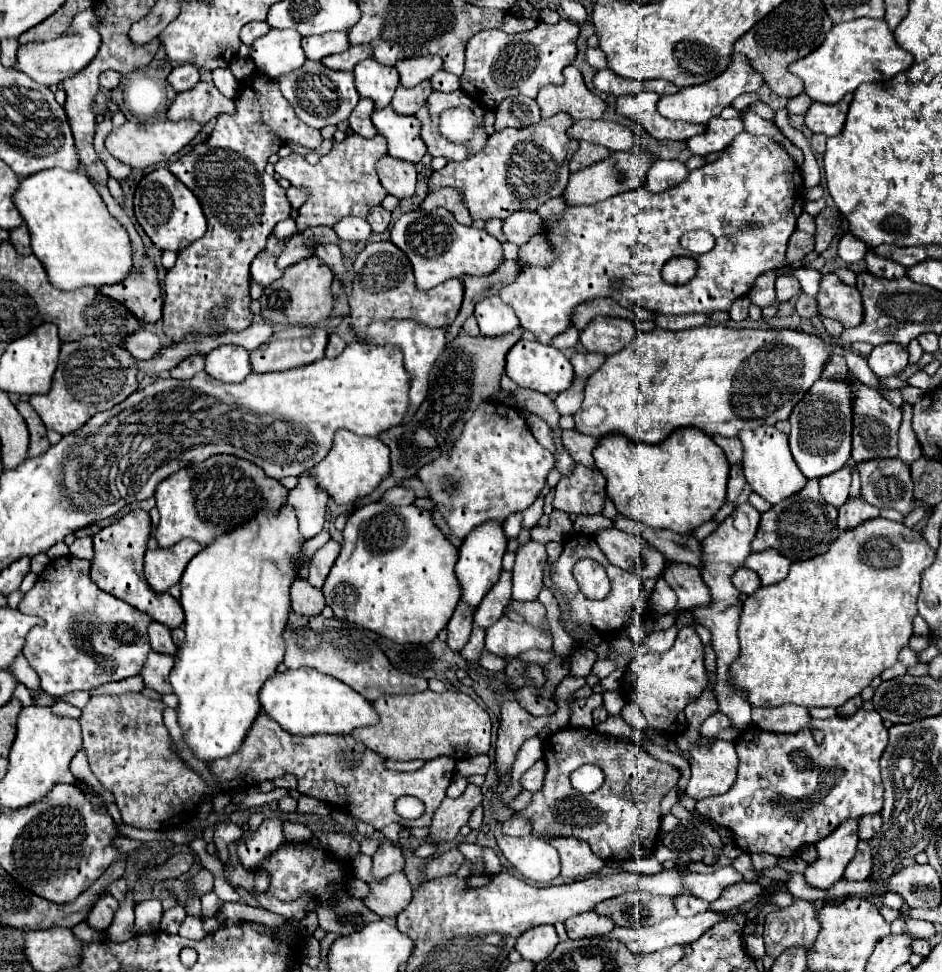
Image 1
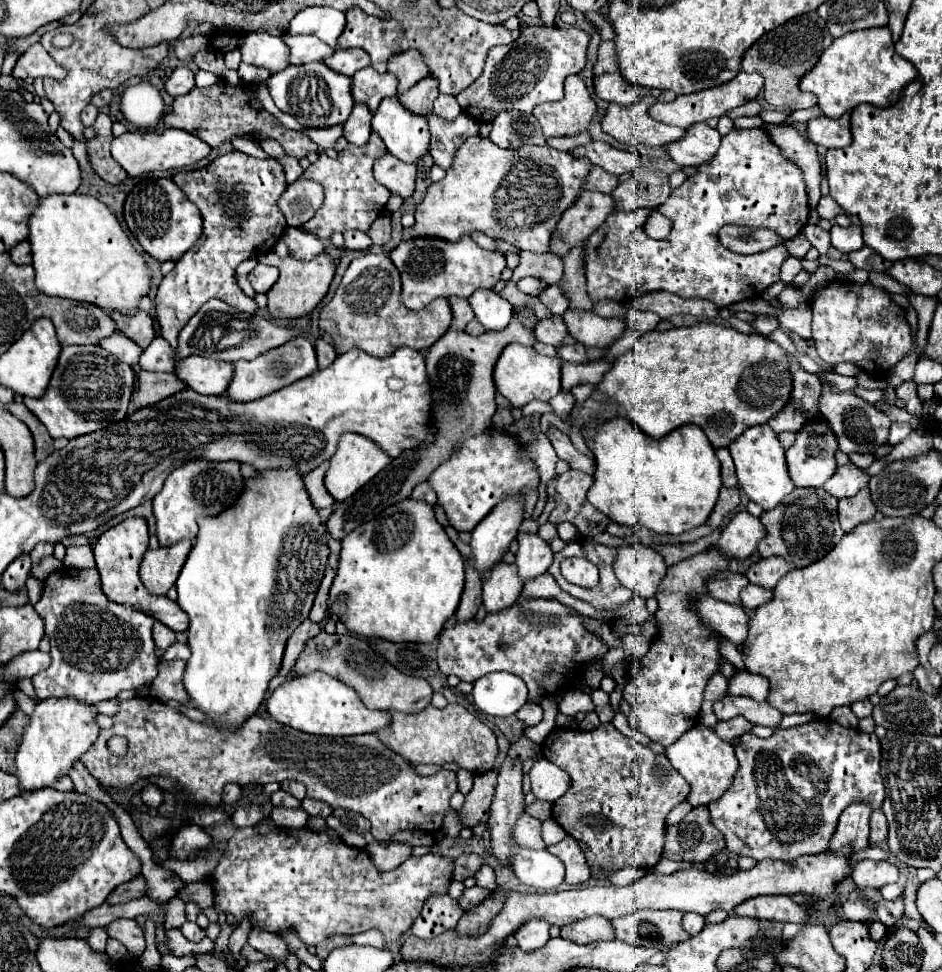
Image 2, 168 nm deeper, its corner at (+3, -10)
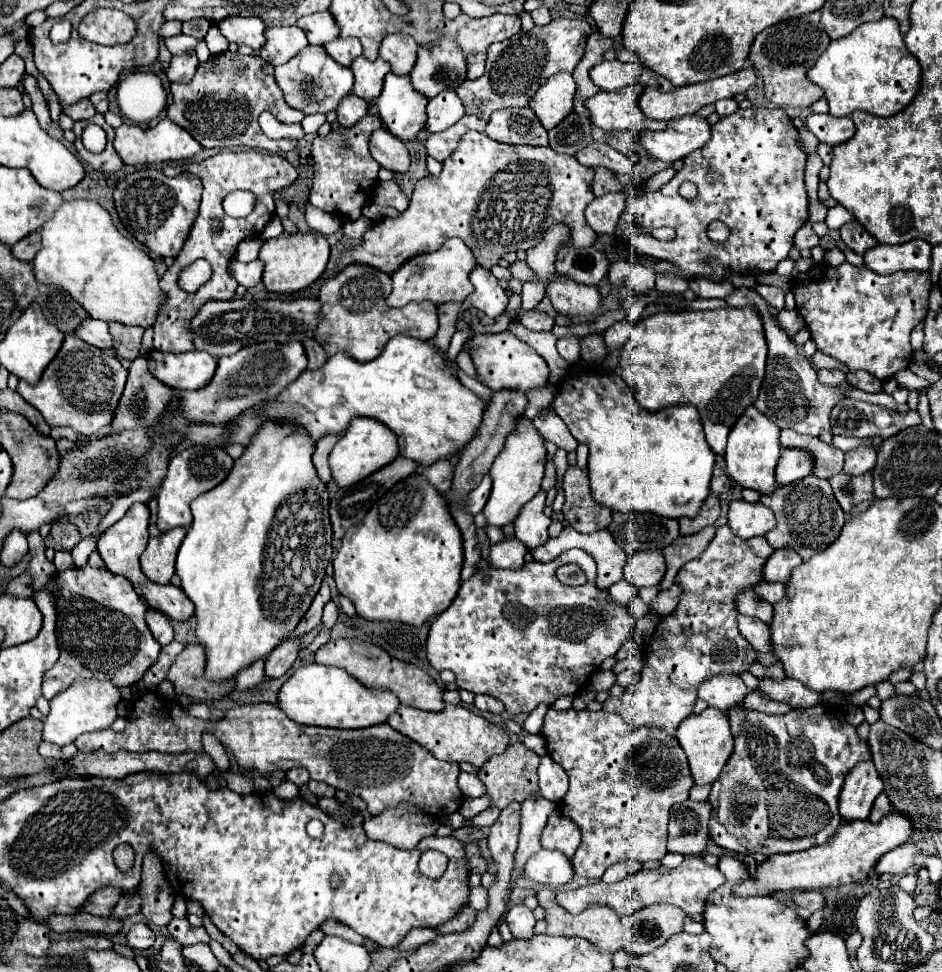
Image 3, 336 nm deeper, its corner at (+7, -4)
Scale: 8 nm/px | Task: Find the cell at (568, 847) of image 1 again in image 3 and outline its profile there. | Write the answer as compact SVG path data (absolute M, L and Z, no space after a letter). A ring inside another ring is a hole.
M554 810L548 816L548 822L540 834L540 844L542 848L560 850L568 858L572 858L580 844L580 828L572 820L568 820L564 814Z

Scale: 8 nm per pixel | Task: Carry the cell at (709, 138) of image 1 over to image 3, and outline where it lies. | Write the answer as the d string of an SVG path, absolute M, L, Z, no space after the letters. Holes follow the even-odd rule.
M692 114L684 118L674 118L666 124L666 130L652 132L644 130L640 134L642 148L658 160L674 162L686 158L690 152L702 148L710 138L710 124L706 118Z

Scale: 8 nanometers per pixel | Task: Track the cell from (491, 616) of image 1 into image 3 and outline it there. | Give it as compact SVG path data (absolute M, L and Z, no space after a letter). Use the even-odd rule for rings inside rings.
M504 538L490 550L490 564L494 568L520 568L524 564L524 554L528 548L522 546L518 538Z

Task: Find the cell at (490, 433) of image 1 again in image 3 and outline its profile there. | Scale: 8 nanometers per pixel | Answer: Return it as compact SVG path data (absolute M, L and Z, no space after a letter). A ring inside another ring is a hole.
M484 476L484 480L482 480L482 486L480 486L480 488L476 488L474 492L470 492L470 496L466 498L466 502L464 502L466 510L470 510L472 514L478 514L478 512L482 512L484 504L488 502L490 490L492 490L492 482L490 482L490 476Z

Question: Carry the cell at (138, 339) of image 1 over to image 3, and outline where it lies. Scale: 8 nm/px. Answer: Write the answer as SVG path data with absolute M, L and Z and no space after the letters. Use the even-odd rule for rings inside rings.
M86 318L74 332L76 338L84 340L90 346L98 346L98 348L112 348L112 336L108 332L108 324L102 320L94 320L94 318Z

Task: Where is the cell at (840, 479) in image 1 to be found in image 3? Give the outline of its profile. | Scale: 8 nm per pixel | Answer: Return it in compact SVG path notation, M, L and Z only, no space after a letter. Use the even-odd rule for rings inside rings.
M872 440L870 446L858 446L850 452L846 452L846 462L844 462L844 472L852 476L860 476L864 472L870 472L876 464L876 440Z

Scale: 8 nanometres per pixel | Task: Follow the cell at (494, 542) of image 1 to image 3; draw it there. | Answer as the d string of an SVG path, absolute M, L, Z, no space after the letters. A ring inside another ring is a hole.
M520 416L520 422L516 422L516 430L508 434L502 452L496 456L492 468L490 468L490 478L492 478L492 494L490 500L484 506L484 514L488 520L488 526L504 526L512 522L520 508L532 500L532 496L540 490L540 482L544 476L544 466L546 466L546 446L544 438L528 420L526 416Z

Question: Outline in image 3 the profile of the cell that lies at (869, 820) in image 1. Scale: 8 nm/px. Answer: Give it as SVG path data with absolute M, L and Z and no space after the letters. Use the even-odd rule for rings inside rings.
M882 792L882 794L876 798L874 806L872 806L872 812L870 812L872 822L878 822L880 818L884 818L884 814L888 814L888 810L892 810L892 804L890 804L888 796Z

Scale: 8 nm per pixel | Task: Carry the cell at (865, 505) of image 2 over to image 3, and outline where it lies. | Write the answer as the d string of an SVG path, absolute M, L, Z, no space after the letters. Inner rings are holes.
M844 472L836 474L830 478L834 496L838 500L838 504L842 506L842 510L846 514L850 514L850 510L862 502L872 502L874 496L874 488L872 488L872 474L860 474L860 476L848 476Z

